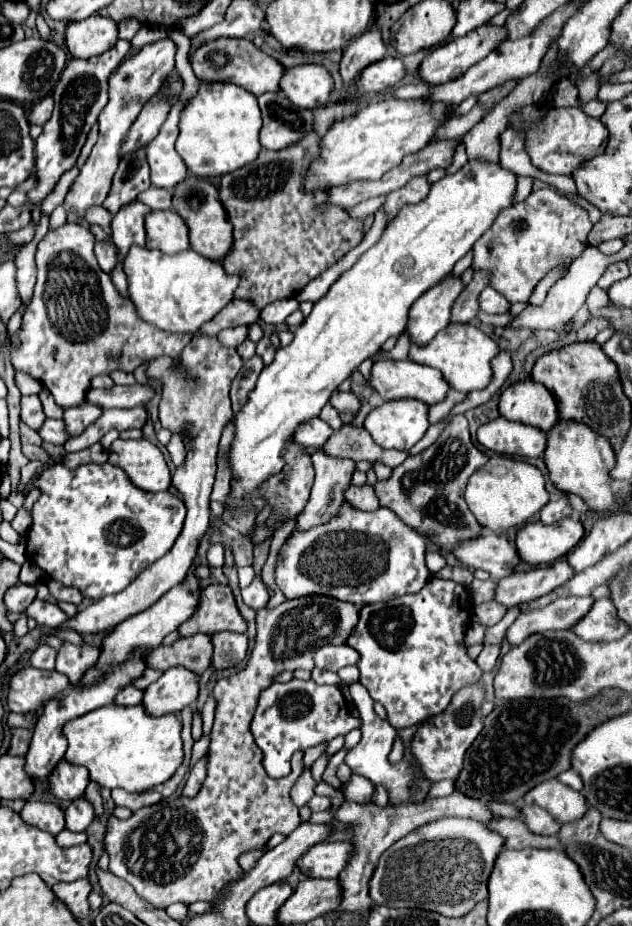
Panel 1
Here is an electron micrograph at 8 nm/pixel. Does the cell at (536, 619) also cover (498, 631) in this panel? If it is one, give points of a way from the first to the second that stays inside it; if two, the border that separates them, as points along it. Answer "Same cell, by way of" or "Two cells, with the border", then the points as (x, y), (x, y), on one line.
Two cells, with the border (505, 637), (509, 626), (522, 613)

